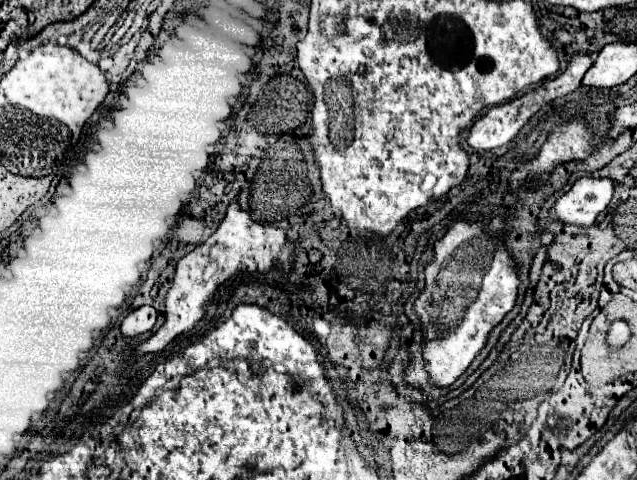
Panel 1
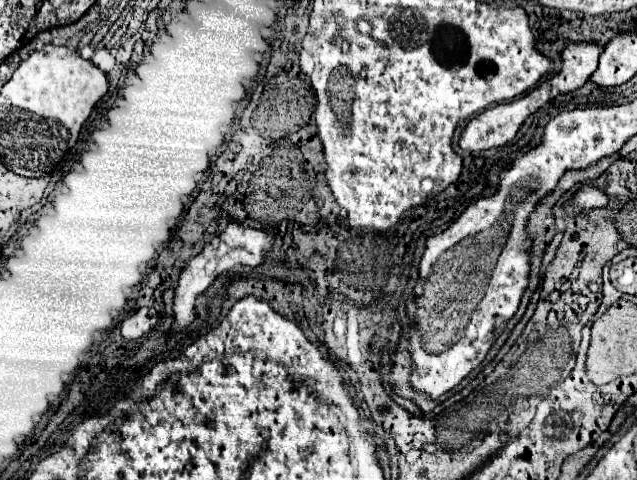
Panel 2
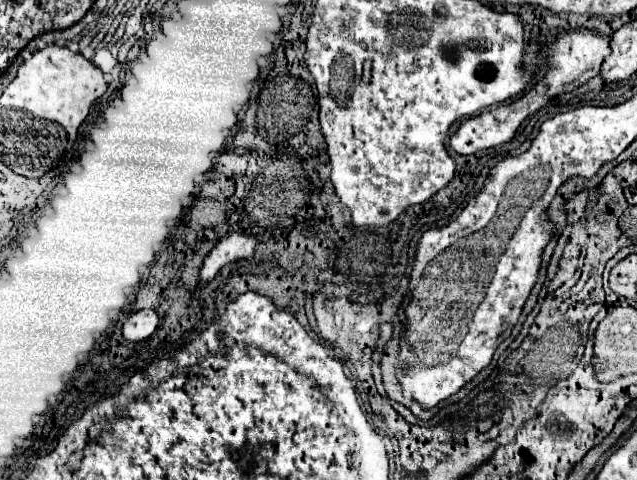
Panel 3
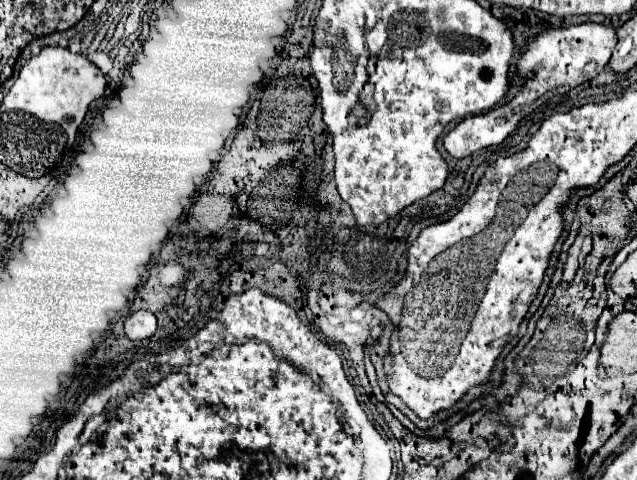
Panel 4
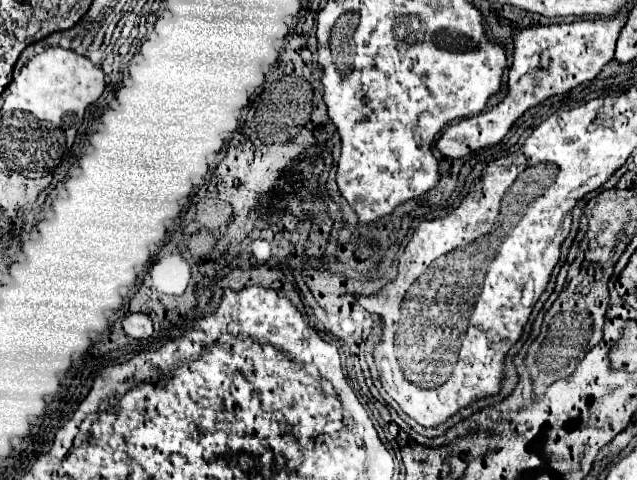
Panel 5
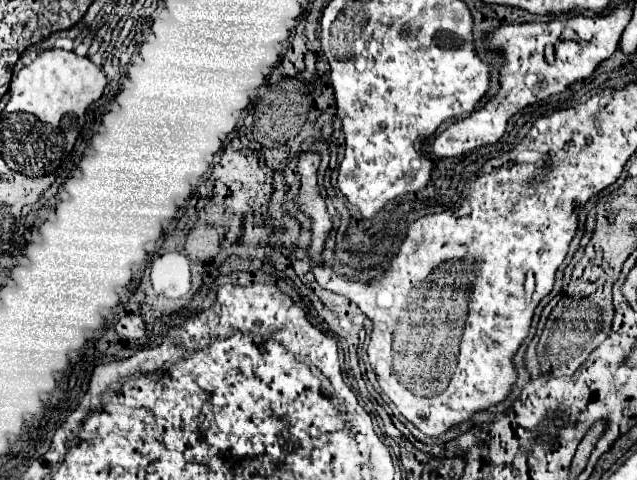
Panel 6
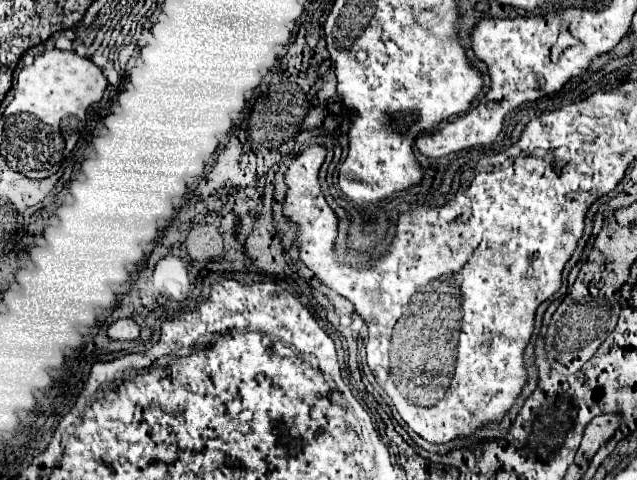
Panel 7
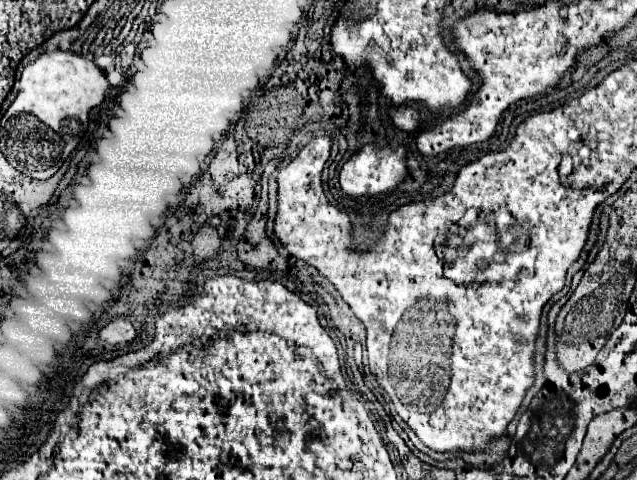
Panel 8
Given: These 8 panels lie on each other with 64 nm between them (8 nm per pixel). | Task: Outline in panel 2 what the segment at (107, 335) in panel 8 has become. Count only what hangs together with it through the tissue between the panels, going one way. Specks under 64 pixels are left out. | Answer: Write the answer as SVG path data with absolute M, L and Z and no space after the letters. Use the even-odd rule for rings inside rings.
M140 308L136 314L128 316L122 322L122 336L126 340L136 340L142 338L144 334L148 334L158 322L158 314L154 308Z

